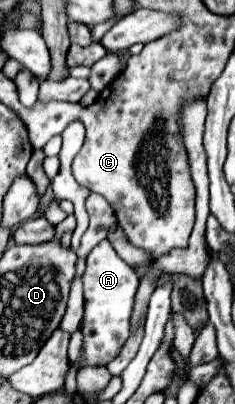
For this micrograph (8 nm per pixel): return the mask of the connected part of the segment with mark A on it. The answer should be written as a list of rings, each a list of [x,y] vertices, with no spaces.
[[[103,239],[87,255],[87,267],[83,273],[83,293],[85,293],[85,325],[83,331],[83,363],[85,365],[107,365],[117,357],[117,351],[125,345],[129,337],[129,317],[133,309],[133,297],[139,287],[139,277],[133,267],[129,267],[113,249],[113,245]]]

